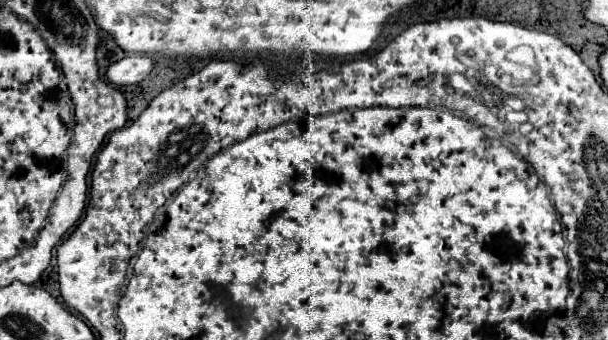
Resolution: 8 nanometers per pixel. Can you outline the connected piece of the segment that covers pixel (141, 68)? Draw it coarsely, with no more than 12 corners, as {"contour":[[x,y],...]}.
{"contour":[[141,54],[113,62],[105,76],[115,86],[139,84],[153,68]]}

